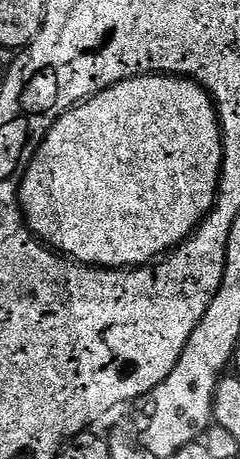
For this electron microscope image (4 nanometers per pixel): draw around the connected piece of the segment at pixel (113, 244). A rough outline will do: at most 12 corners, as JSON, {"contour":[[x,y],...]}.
{"contour":[[134,76],[70,108],[19,186],[93,268],[191,237],[223,173],[215,101]]}

